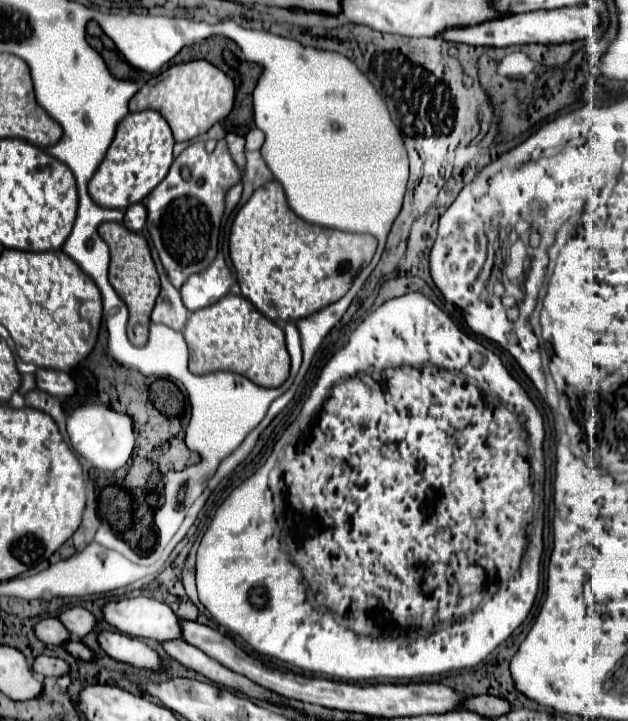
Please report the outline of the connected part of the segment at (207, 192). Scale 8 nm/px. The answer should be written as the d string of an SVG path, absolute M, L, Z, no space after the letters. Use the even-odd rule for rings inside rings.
M197 140L173 160L167 178L143 200L149 212L147 228L151 240L175 288L181 288L191 274L205 270L215 260L219 226L225 212L225 194L239 180L239 168L231 158L225 140L219 140L213 152L207 152L203 142ZM183 168L191 172L189 180L181 176Z

